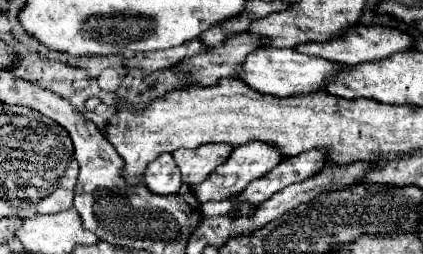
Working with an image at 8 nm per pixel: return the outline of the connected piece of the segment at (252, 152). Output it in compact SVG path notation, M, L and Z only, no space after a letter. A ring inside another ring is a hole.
M251 142L247 146L237 146L223 166L219 166L215 172L211 172L209 178L203 180L199 186L193 186L193 192L199 202L233 198L233 196L241 194L249 182L263 178L263 174L269 174L281 160L283 160L283 156L279 154L279 150L275 150L273 146L267 146L267 142Z

